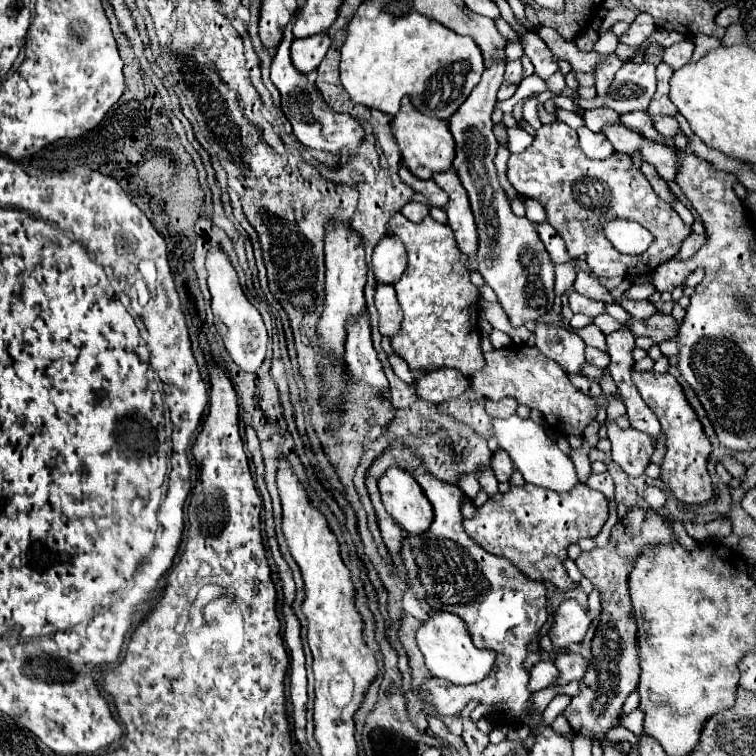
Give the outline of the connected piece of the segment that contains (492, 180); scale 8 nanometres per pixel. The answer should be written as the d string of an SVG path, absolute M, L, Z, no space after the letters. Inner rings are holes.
M493 60L491 66L485 66L485 70L481 74L481 82L473 88L473 92L461 104L457 114L453 114L453 118L449 118L449 130L451 130L451 134L455 138L455 144L457 144L453 170L457 172L463 188L469 194L475 224L477 224L477 230L479 230L479 252L477 252L479 274L483 276L483 280L497 294L499 304L507 312L511 326L519 328L525 322L535 322L537 316L539 316L539 310L549 310L553 306L553 278L555 278L555 274L553 274L553 264L549 260L549 254L547 254L541 238L537 236L533 224L527 218L517 218L511 212L509 200L507 200L505 192L501 190L501 186L497 182L497 172L495 172L495 166L493 166L493 156L497 152L497 140L495 140L493 130L491 130L493 128L491 114L493 114L493 106L495 106L495 94L497 94L501 82L503 82L503 72L505 72L505 60Z

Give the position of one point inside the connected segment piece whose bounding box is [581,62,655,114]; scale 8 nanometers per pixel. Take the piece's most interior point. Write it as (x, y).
(633, 87)

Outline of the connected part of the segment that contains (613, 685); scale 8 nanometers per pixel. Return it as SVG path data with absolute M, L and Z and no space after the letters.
M631 508L629 514L613 526L607 546L593 548L589 552L581 552L581 556L575 560L575 564L581 570L581 574L585 578L589 578L593 582L593 586L599 588L599 592L601 592L601 606L603 606L601 622L597 626L597 632L595 632L595 638L593 638L593 646L591 646L593 648L593 660L591 660L589 670L585 672L585 676L581 680L581 692L579 692L579 696L575 696L571 700L571 704L563 712L575 732L589 734L591 738L597 738L601 742L601 736L611 726L617 726L617 716L621 714L623 702L637 688L641 670L639 670L639 654L637 654L637 626L635 626L635 620L633 620L633 606L631 606L631 598L629 598L629 572L633 570L637 558L643 554L645 546L659 546L659 544L673 544L673 542L675 542L673 528L657 512L647 510L647 508Z

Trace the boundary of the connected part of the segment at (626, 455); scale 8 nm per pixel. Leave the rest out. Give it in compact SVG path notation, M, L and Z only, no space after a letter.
M615 422L607 424L613 462L629 476L641 476L653 456L653 440L639 430L621 430Z

